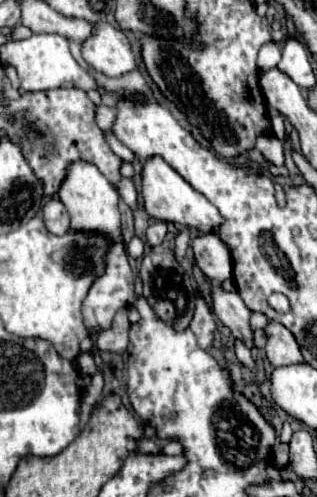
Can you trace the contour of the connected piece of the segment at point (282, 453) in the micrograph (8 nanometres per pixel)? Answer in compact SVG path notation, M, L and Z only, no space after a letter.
M278 443L274 449L274 461L276 461L276 469L284 469L288 467L288 445Z

